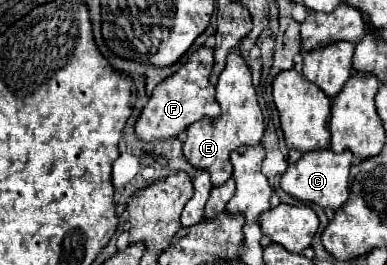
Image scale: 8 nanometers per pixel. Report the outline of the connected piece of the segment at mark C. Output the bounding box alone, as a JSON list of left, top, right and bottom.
[281,151,353,211]

